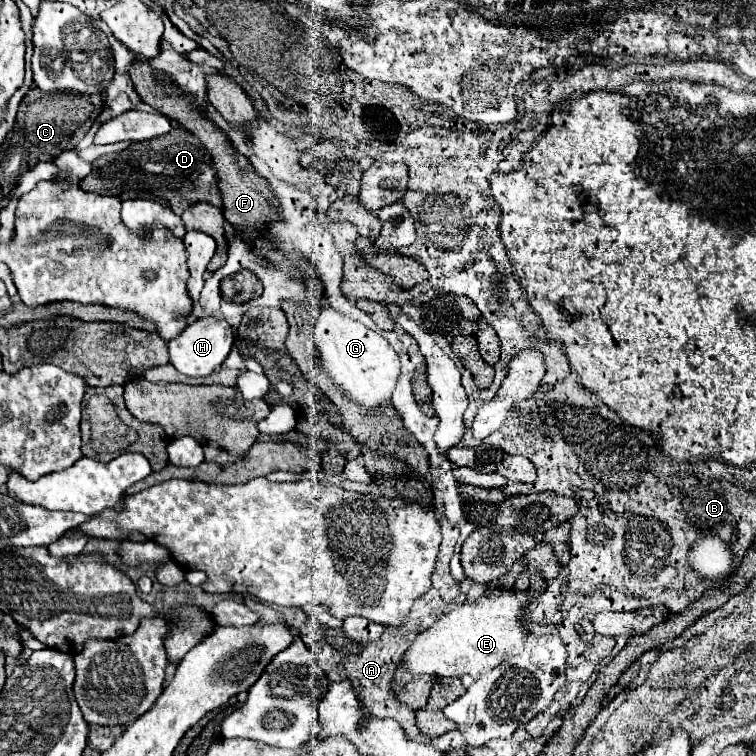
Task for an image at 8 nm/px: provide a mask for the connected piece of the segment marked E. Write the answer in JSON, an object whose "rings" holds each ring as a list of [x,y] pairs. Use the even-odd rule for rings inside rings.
{"rings":[[[496,592],[496,594],[484,594],[482,598],[478,598],[472,604],[462,604],[460,608],[444,614],[434,626],[430,626],[428,630],[420,632],[416,636],[416,640],[410,644],[410,648],[404,652],[402,660],[398,666],[404,666],[412,676],[420,676],[420,674],[430,674],[430,676],[454,676],[454,678],[462,678],[462,676],[470,676],[472,680],[476,680],[478,676],[490,672],[492,668],[496,668],[502,660],[508,660],[510,656],[516,656],[518,652],[522,652],[522,644],[526,642],[526,634],[524,634],[524,608],[528,606],[526,594],[524,592]]]}

